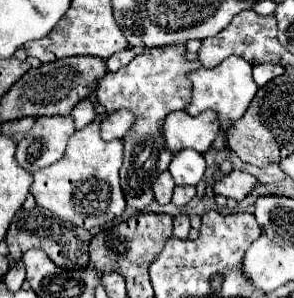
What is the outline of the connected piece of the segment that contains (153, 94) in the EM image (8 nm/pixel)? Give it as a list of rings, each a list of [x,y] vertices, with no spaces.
[[[185,43],[165,45],[165,47],[151,47],[145,53],[135,55],[133,61],[121,67],[115,73],[107,73],[97,85],[97,99],[105,105],[107,113],[115,109],[131,109],[135,115],[133,127],[123,137],[125,145],[125,161],[121,167],[121,189],[125,193],[125,201],[129,207],[145,211],[149,203],[153,203],[153,183],[159,173],[163,173],[173,153],[165,145],[163,137],[163,121],[169,113],[181,111],[191,101],[191,81],[187,73],[197,69],[197,61],[187,59]]]

